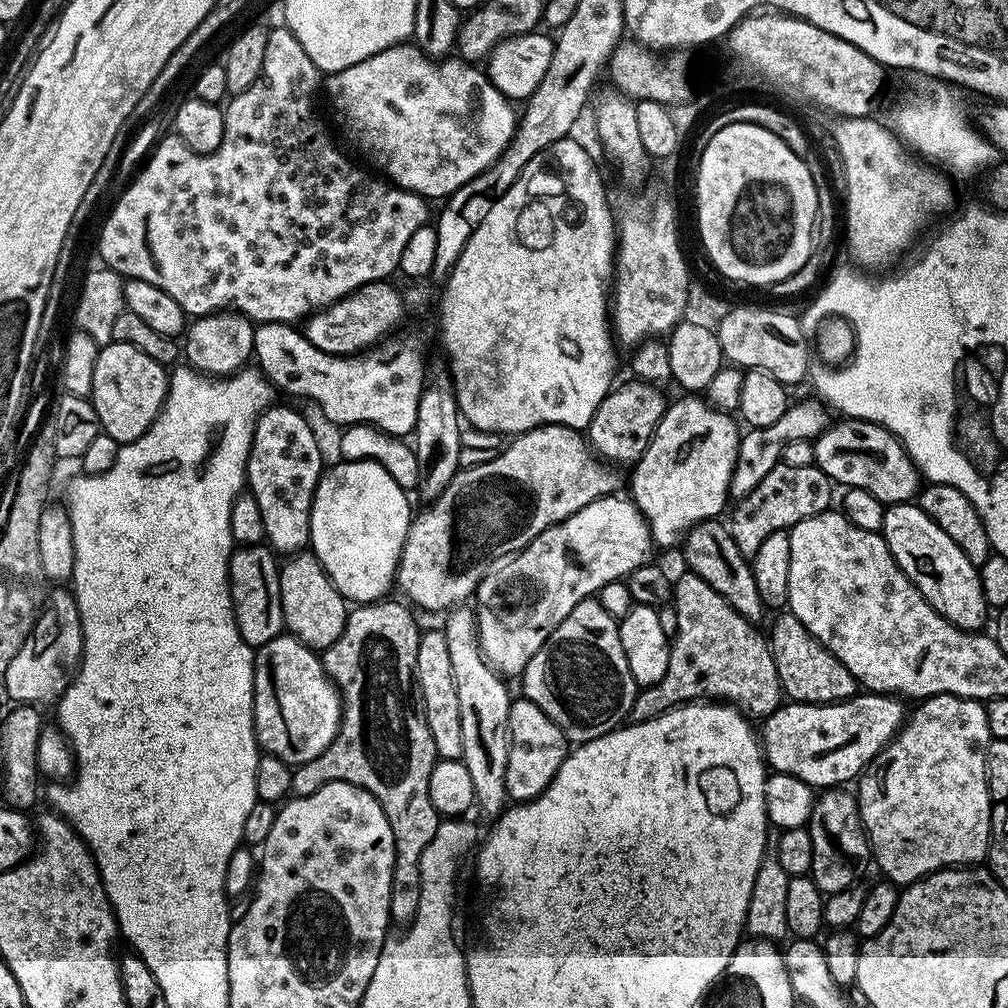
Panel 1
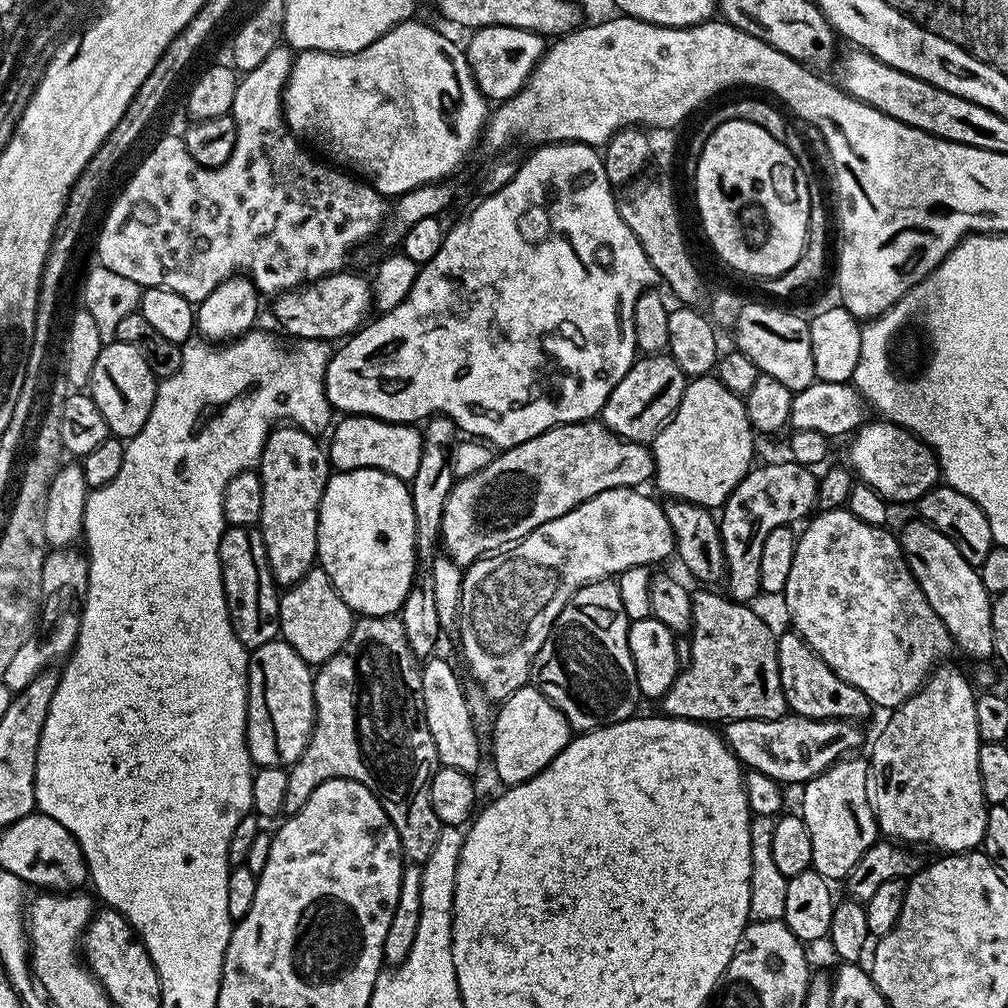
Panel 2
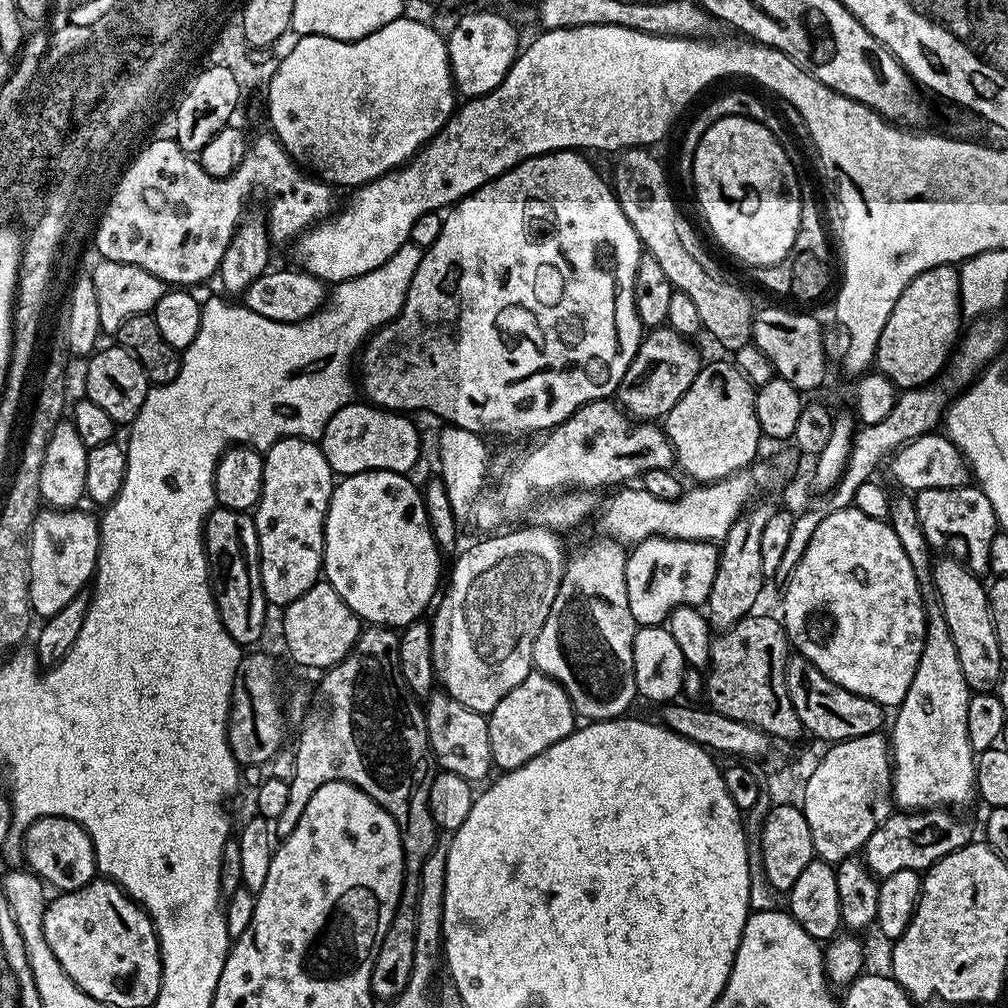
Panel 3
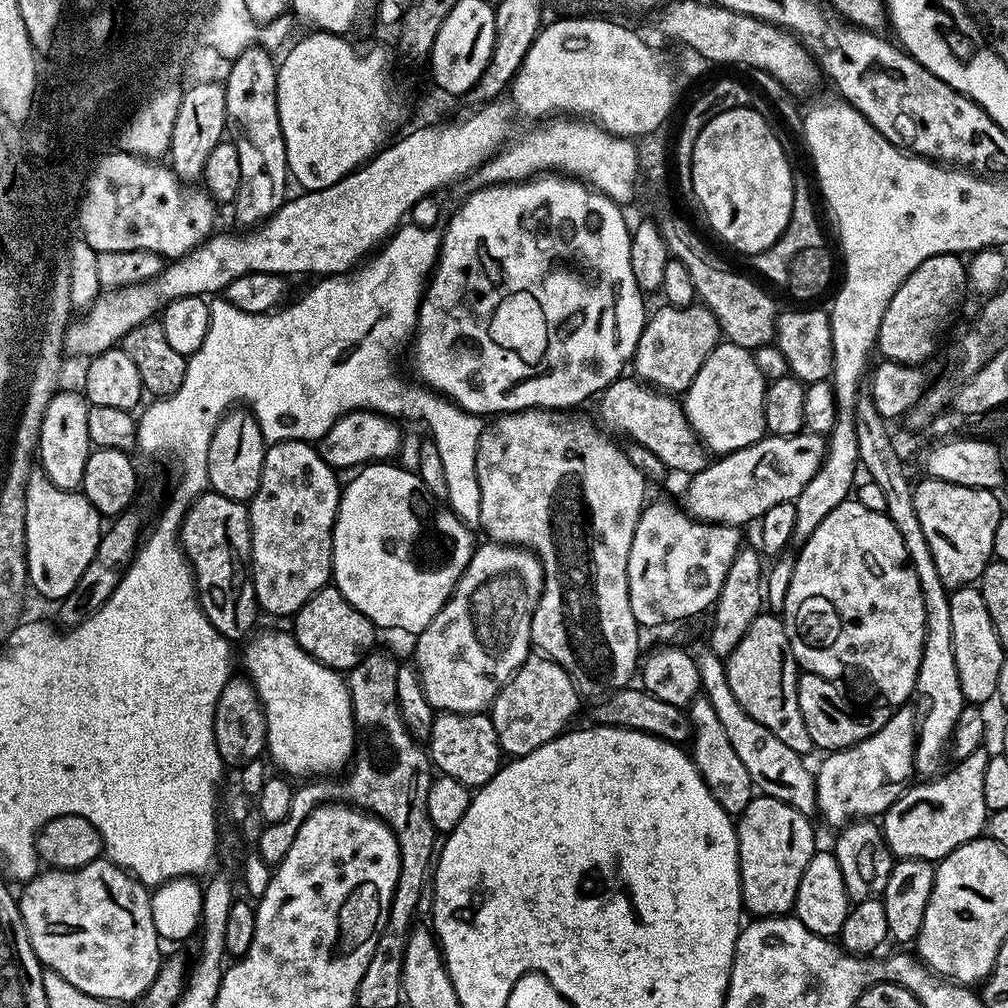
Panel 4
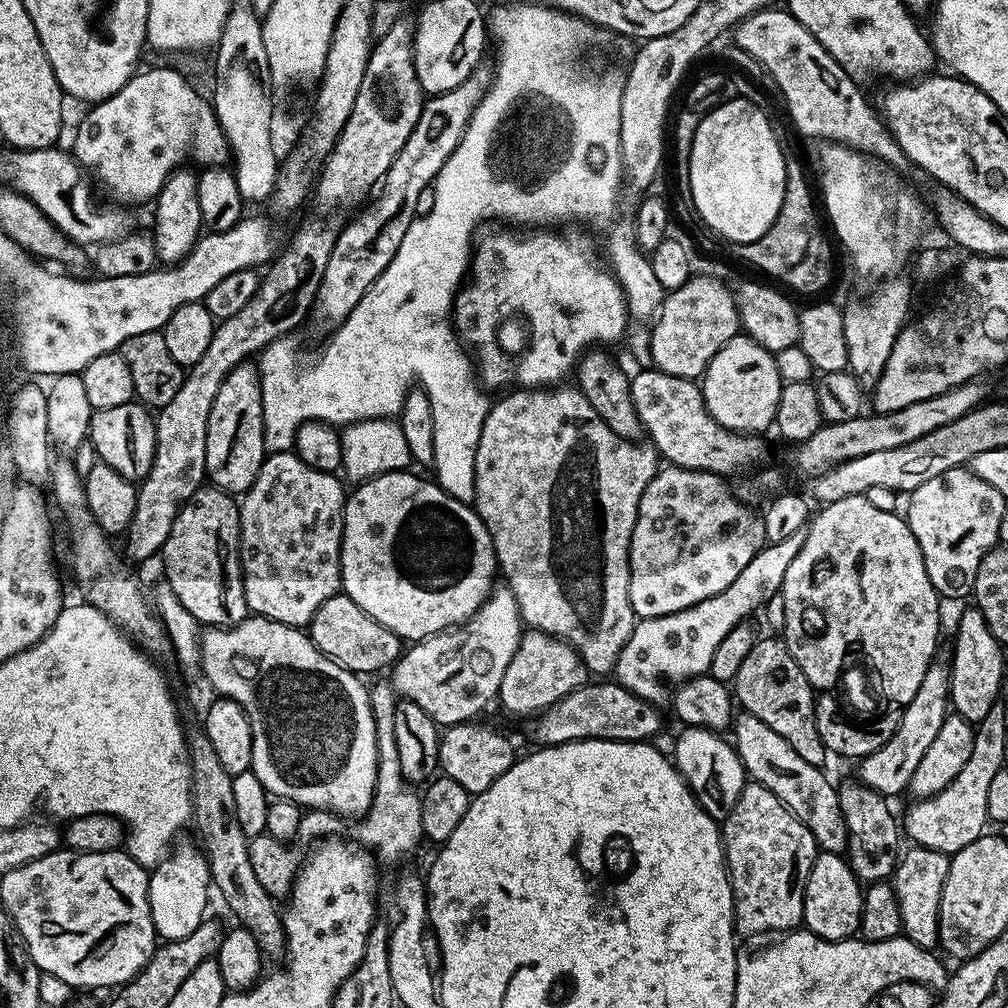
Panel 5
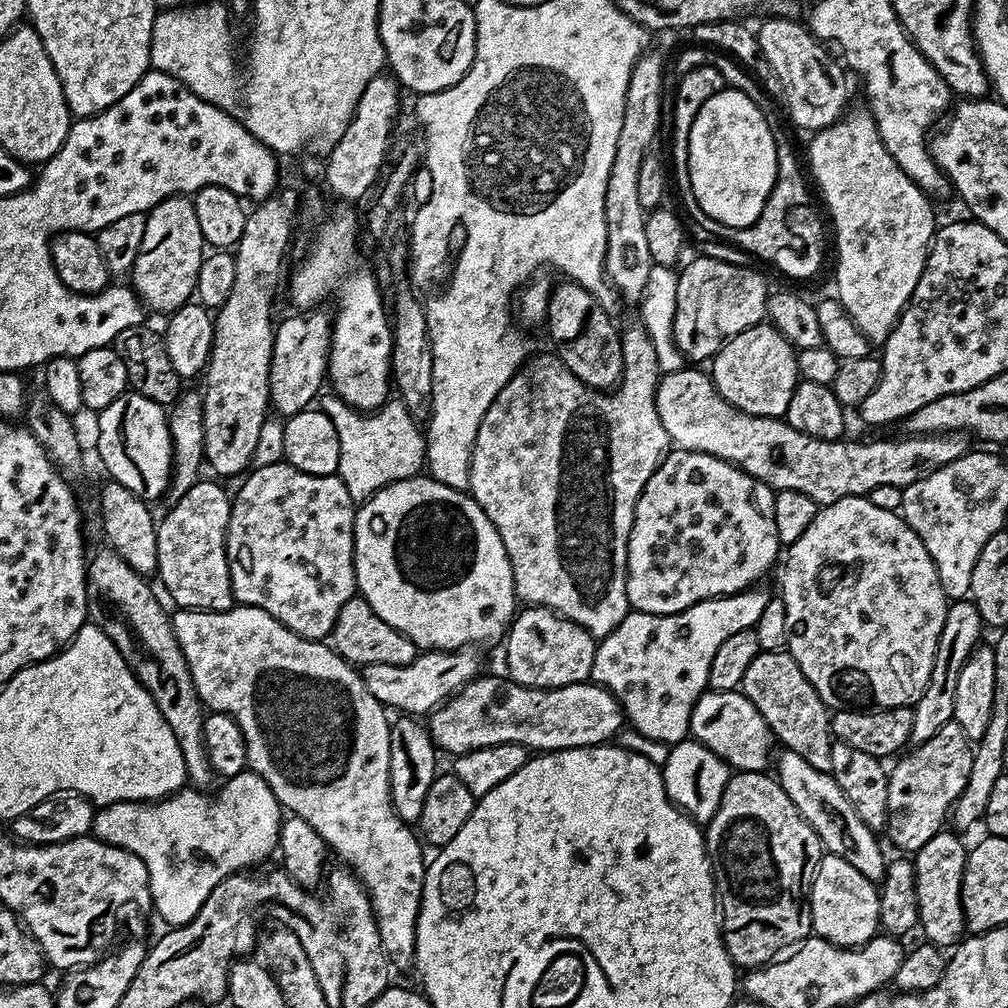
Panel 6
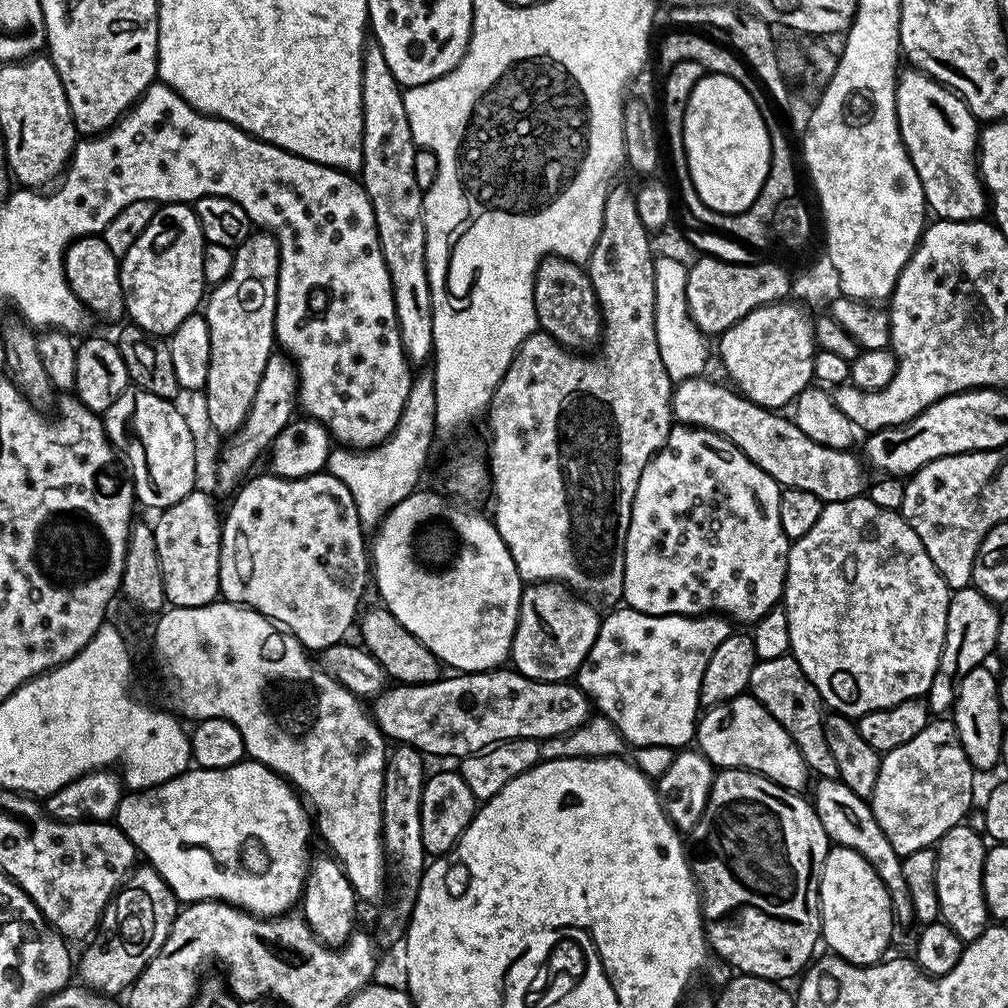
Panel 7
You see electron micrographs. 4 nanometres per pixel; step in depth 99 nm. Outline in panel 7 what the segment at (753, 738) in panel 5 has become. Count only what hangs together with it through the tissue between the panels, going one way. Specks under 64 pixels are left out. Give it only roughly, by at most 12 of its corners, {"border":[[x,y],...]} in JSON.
{"border":[[839,779],[812,805],[829,839],[874,866],[897,925],[914,924],[902,858],[871,805]]}

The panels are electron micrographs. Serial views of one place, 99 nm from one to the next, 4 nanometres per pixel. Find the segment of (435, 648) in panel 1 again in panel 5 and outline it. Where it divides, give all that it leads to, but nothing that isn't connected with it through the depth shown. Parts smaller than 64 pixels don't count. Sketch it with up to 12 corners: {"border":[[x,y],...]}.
{"border":[[449,724],[439,771],[470,794],[486,790],[518,752],[496,728]]}

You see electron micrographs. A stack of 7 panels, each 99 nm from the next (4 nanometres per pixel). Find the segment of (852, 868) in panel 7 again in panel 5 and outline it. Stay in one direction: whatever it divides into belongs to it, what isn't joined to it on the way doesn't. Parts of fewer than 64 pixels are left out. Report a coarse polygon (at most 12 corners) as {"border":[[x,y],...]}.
{"border":[[821,851],[803,927],[824,940],[859,929],[864,893],[843,855]]}

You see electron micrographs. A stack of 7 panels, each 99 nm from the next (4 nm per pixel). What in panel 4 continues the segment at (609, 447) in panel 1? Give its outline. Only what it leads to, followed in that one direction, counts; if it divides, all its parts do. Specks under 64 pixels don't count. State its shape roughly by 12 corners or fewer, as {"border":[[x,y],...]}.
{"border":[[703,306],[647,317],[630,364],[657,392],[683,394],[721,343]]}

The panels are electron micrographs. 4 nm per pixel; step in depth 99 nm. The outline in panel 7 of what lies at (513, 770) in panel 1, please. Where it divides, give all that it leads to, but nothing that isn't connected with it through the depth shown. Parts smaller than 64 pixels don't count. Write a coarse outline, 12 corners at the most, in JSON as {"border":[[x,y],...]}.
{"border":[[555,582],[520,599],[510,664],[568,682],[602,619]]}

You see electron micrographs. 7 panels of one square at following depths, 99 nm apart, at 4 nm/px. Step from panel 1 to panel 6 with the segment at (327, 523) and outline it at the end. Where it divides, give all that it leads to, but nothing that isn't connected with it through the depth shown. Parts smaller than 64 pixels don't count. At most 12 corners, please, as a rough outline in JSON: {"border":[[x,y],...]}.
{"border":[[412,476],[356,510],[356,586],[420,650],[503,641],[498,530]]}

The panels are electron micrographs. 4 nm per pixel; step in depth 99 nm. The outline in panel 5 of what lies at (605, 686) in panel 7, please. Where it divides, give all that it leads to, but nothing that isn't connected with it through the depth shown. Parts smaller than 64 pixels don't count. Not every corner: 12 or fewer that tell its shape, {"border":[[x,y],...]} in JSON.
{"border":[[804,530],[726,590],[637,619],[615,683],[660,706],[783,589]]}

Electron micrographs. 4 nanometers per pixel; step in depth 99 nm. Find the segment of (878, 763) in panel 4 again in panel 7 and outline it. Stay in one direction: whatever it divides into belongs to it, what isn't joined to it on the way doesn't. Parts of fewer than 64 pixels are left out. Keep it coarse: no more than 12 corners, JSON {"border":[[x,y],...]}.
{"border":[[974,587],[948,597],[946,638],[926,697],[953,707],[996,652],[1001,609]]}

